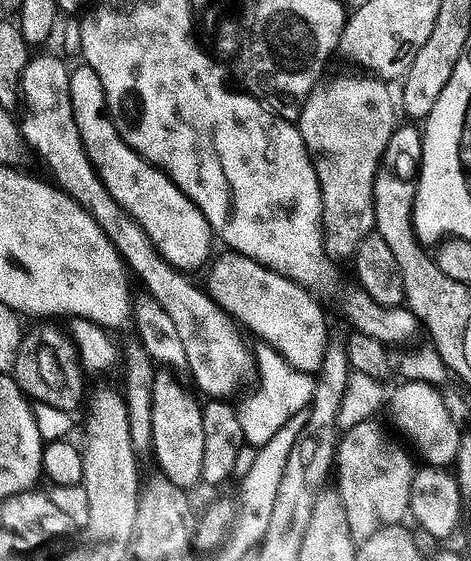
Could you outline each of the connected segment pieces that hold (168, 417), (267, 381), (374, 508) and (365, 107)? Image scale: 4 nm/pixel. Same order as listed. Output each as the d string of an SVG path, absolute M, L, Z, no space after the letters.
M163 373L156 380L156 398L152 414L152 444L154 454L160 466L159 471L174 482L176 486L184 491L191 491L192 487L203 481L204 462L205 462L205 424L204 413L201 405L192 400L176 383L175 377L171 373Z
M267 346L255 349L254 368L258 376L260 372L260 389L238 404L236 413L238 422L242 422L245 441L259 450L266 446L266 442L270 442L270 438L274 438L274 434L278 434L278 430L293 423L297 419L295 416L300 411L301 415L311 405L316 381L309 373L299 372L294 366L290 366L280 352Z
M362 422L343 433L334 465L335 487L357 542L374 538L374 534L383 528L403 525L412 511L410 486L416 477L417 465L412 464L408 457L409 449L399 439L391 440L378 425L372 423L376 422Z
M371 74L356 75L360 76L340 76L337 80L329 79L317 84L310 98L304 103L298 121L300 133L316 167L322 192L324 249L336 262L351 261L365 237L373 235L376 226L374 182L380 172L380 163L384 161L384 152L390 138L398 127L398 104L397 101L396 104L392 101L392 92L388 89L391 87Z

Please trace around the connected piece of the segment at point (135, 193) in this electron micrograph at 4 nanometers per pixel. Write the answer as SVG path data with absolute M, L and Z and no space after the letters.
M87 66L79 67L71 69L70 78L74 122L78 122L78 134L101 182L114 202L118 202L118 206L122 206L122 210L126 210L126 214L130 214L130 218L146 232L158 254L171 268L185 274L192 274L195 268L203 269L213 255L214 233L210 222L206 222L202 210L198 210L198 206L194 206L194 202L182 194L182 190L163 170L155 168L137 152L130 150L130 146L126 146L108 114L106 94L98 74Z

